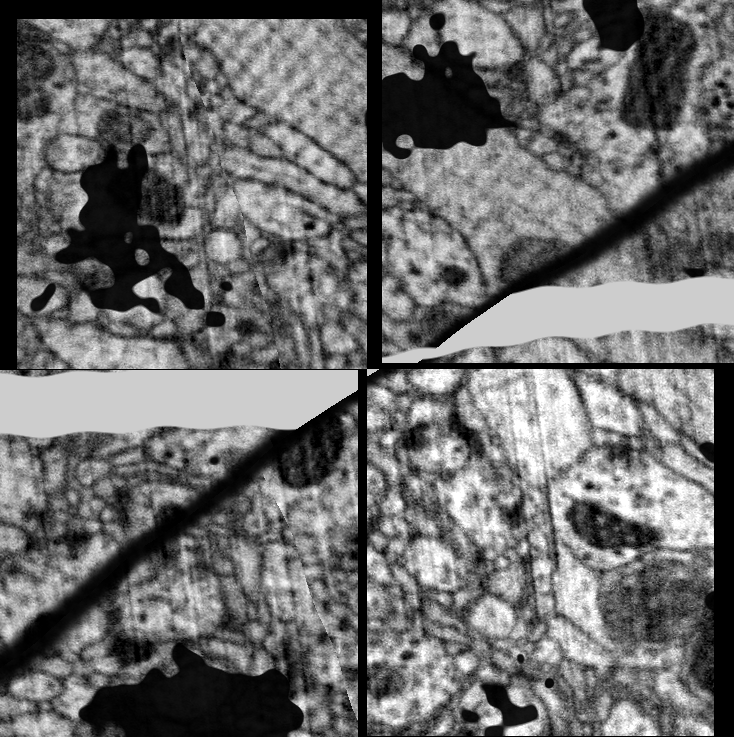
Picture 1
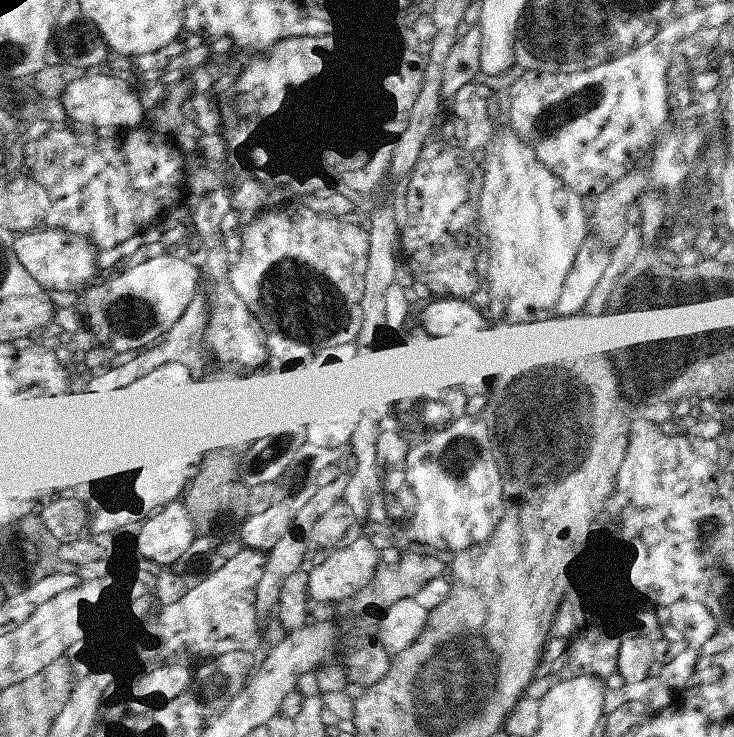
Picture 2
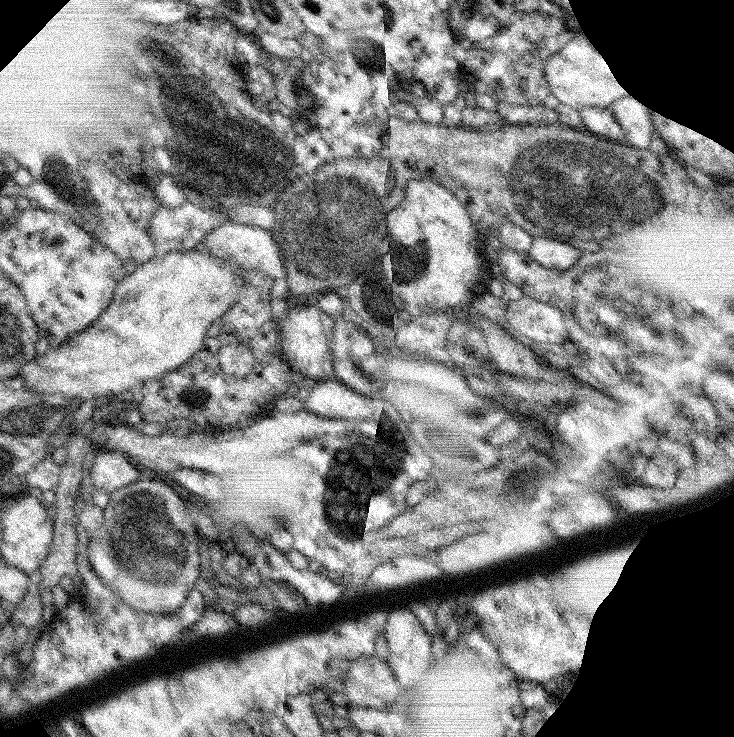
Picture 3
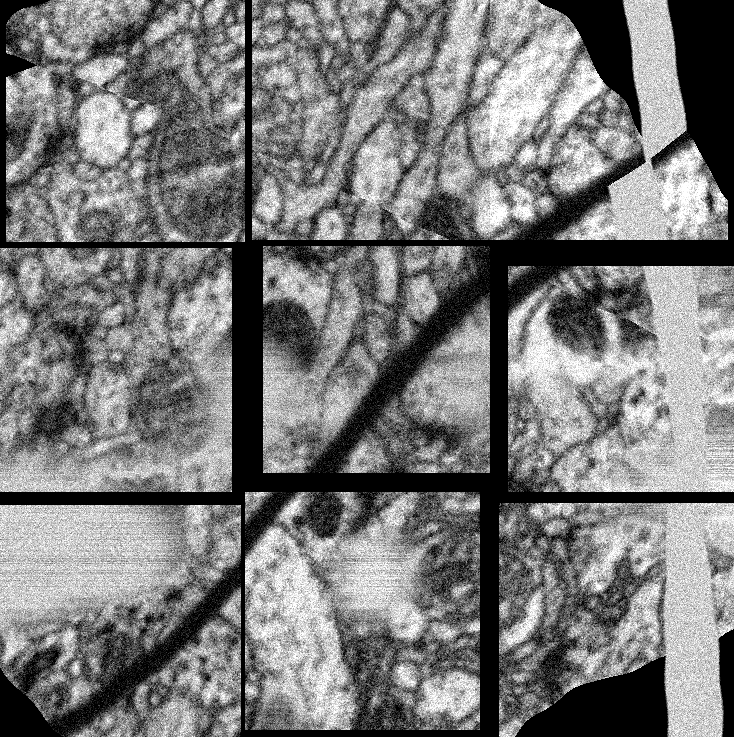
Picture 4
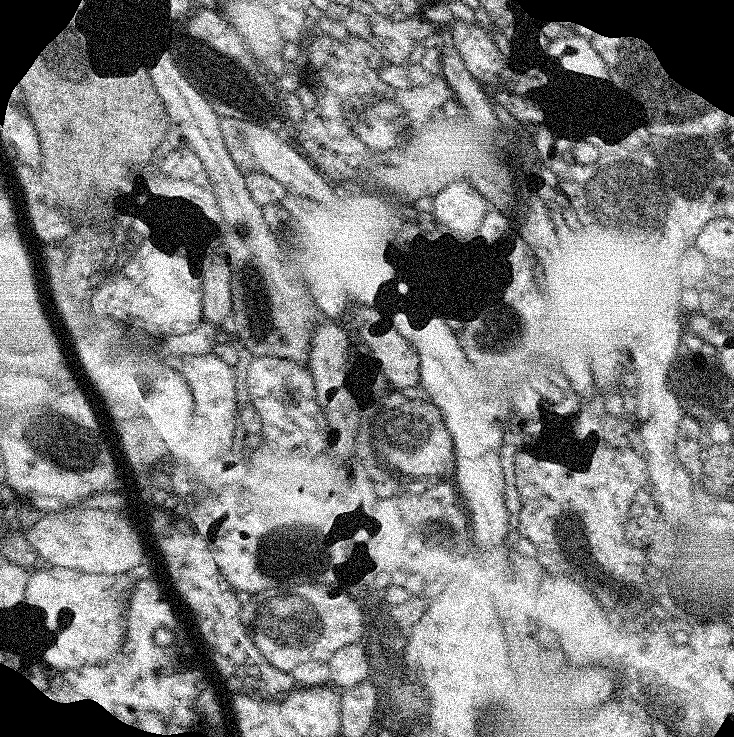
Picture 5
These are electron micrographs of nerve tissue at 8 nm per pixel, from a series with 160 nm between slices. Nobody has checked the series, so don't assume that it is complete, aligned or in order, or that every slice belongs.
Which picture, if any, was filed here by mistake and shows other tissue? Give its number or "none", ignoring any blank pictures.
none

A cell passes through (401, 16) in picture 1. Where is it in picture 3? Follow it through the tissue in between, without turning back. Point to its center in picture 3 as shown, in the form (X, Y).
(635, 119)

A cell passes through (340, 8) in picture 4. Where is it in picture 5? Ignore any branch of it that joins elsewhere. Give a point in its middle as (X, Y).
(251, 19)

